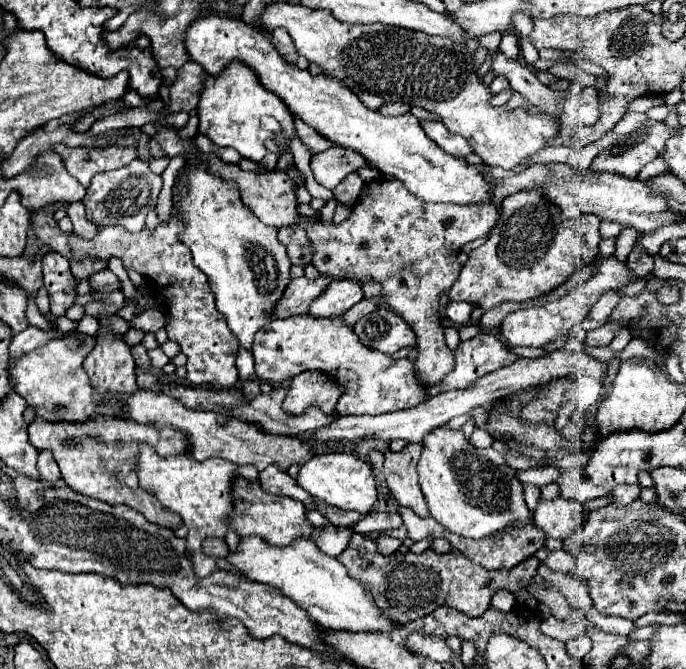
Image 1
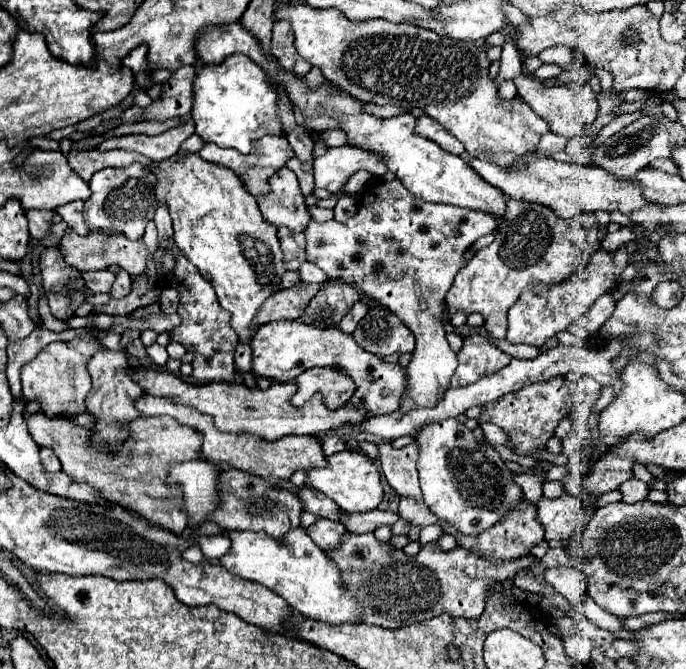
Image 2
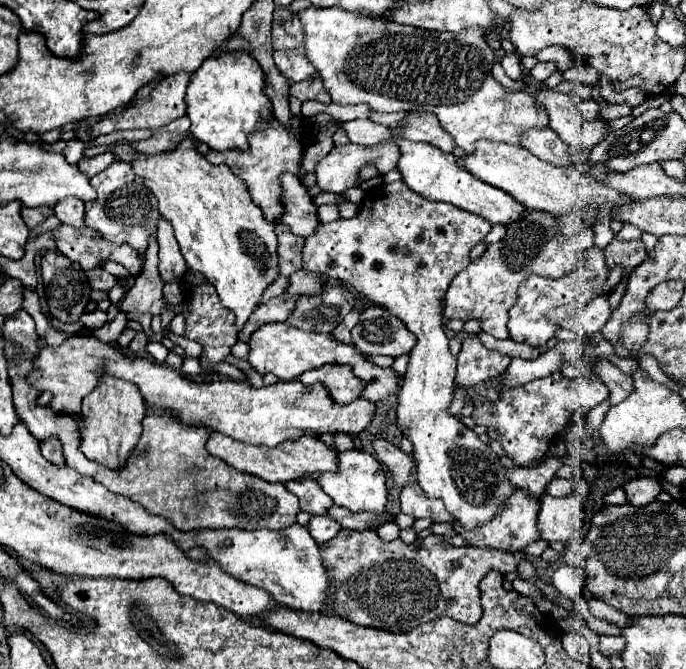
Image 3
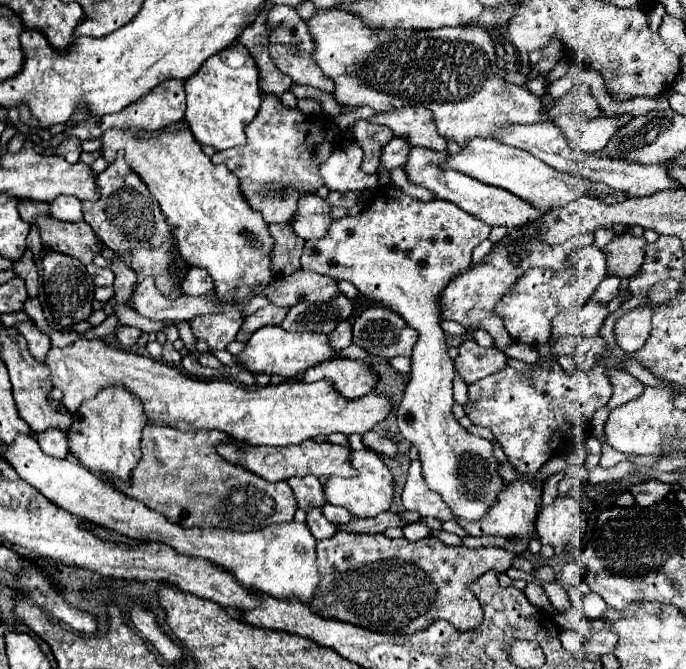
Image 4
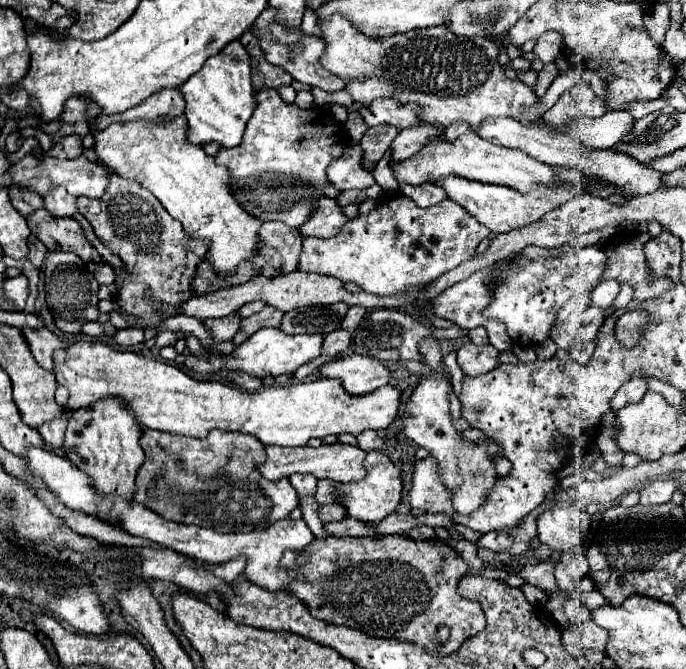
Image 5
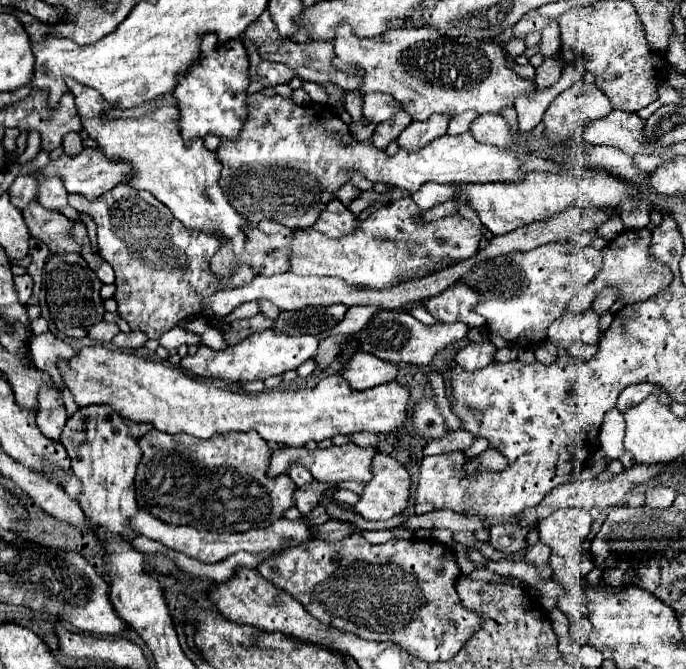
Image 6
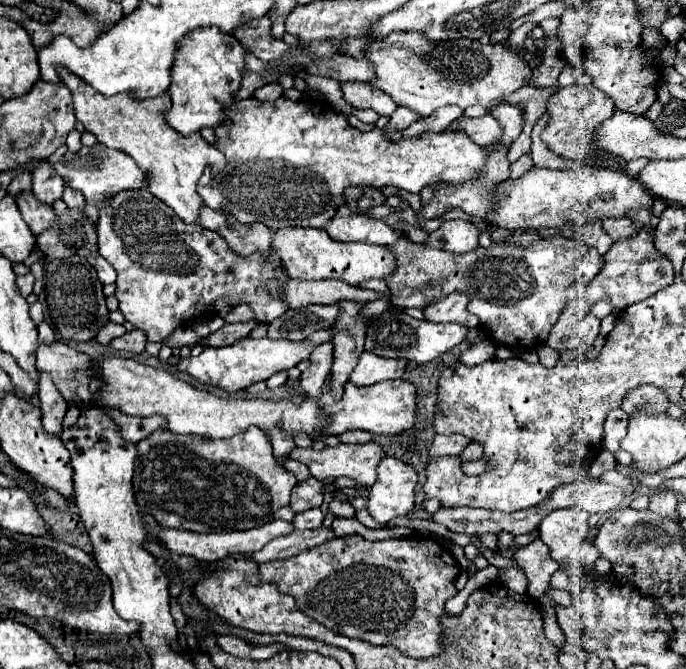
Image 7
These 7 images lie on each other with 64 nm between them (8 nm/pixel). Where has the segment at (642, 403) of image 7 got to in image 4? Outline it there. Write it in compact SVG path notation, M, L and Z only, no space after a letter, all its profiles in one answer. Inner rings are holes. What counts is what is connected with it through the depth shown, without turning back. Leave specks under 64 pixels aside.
M612 370L612 386L614 386L614 394L608 402L610 410L638 398L644 390L644 384L640 384L634 376L630 376L628 372L622 372L622 370Z

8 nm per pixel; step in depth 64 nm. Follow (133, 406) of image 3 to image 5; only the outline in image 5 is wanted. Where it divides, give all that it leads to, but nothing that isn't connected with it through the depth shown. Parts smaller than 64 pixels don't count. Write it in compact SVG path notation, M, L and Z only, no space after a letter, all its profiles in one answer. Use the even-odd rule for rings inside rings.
M104 398L70 414L64 450L70 462L90 478L90 484L100 494L132 502L136 492L134 478L144 462L144 452L138 444L140 434L132 412L118 398Z

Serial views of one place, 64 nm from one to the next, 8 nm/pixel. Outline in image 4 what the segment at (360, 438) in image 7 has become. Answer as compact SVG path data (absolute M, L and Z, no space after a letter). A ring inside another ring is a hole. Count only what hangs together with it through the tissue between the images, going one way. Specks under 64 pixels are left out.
M370 430L370 432L366 432L366 434L362 436L362 444L364 444L366 448L382 454L382 456L396 456L396 446L394 446L394 442L390 442L390 440L384 438L384 436L378 436L374 430Z

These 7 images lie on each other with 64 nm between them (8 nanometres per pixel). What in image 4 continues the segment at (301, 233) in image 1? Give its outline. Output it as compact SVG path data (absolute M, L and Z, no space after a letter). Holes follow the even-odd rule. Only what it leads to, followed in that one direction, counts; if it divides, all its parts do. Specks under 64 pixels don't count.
M270 224L268 232L274 238L274 248L270 252L272 274L288 276L300 270L300 254L304 240L296 236L290 224Z

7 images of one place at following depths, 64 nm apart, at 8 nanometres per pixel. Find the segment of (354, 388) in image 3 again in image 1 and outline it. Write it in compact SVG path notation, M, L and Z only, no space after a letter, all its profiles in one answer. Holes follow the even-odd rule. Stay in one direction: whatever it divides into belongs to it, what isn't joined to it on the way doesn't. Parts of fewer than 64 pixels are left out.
M308 370L292 378L290 390L284 398L284 410L290 414L302 414L310 404L316 404L326 414L332 414L338 398L344 392L346 390L328 374L320 374L320 370Z

